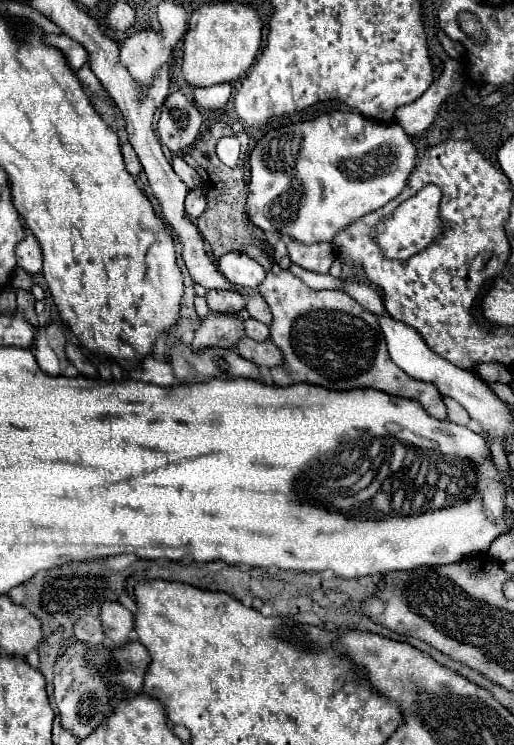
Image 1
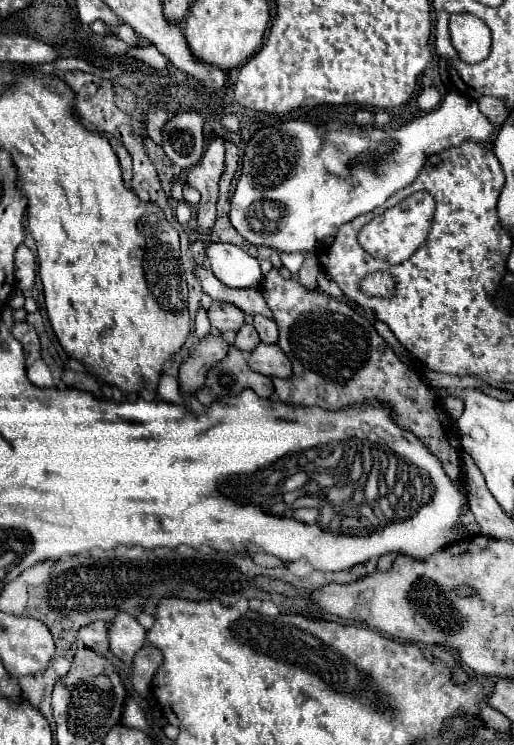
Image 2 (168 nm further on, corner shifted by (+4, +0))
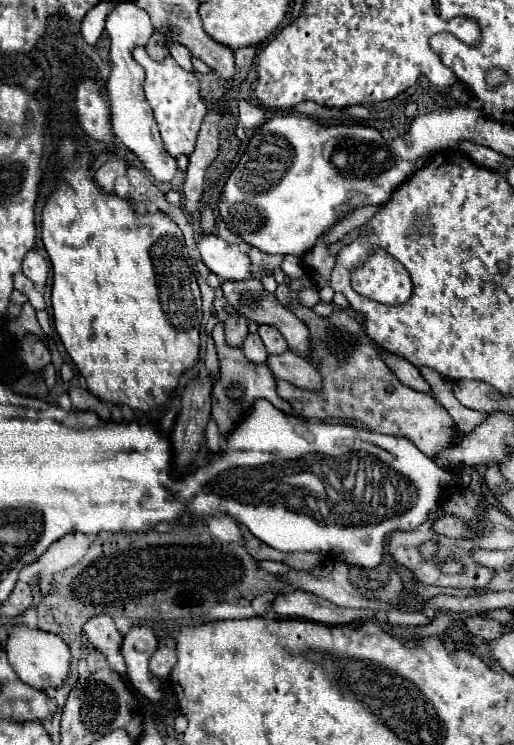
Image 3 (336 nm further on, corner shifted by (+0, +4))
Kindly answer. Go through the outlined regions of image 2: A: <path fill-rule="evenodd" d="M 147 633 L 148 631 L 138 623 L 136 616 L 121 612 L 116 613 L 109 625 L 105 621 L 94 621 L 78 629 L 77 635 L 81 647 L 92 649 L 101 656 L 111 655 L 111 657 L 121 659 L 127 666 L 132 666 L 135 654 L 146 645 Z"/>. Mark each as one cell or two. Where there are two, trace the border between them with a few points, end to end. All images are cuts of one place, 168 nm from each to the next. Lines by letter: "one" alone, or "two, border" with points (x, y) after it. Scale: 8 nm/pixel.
A: two, border (109, 625), (107, 635), (110, 654)

